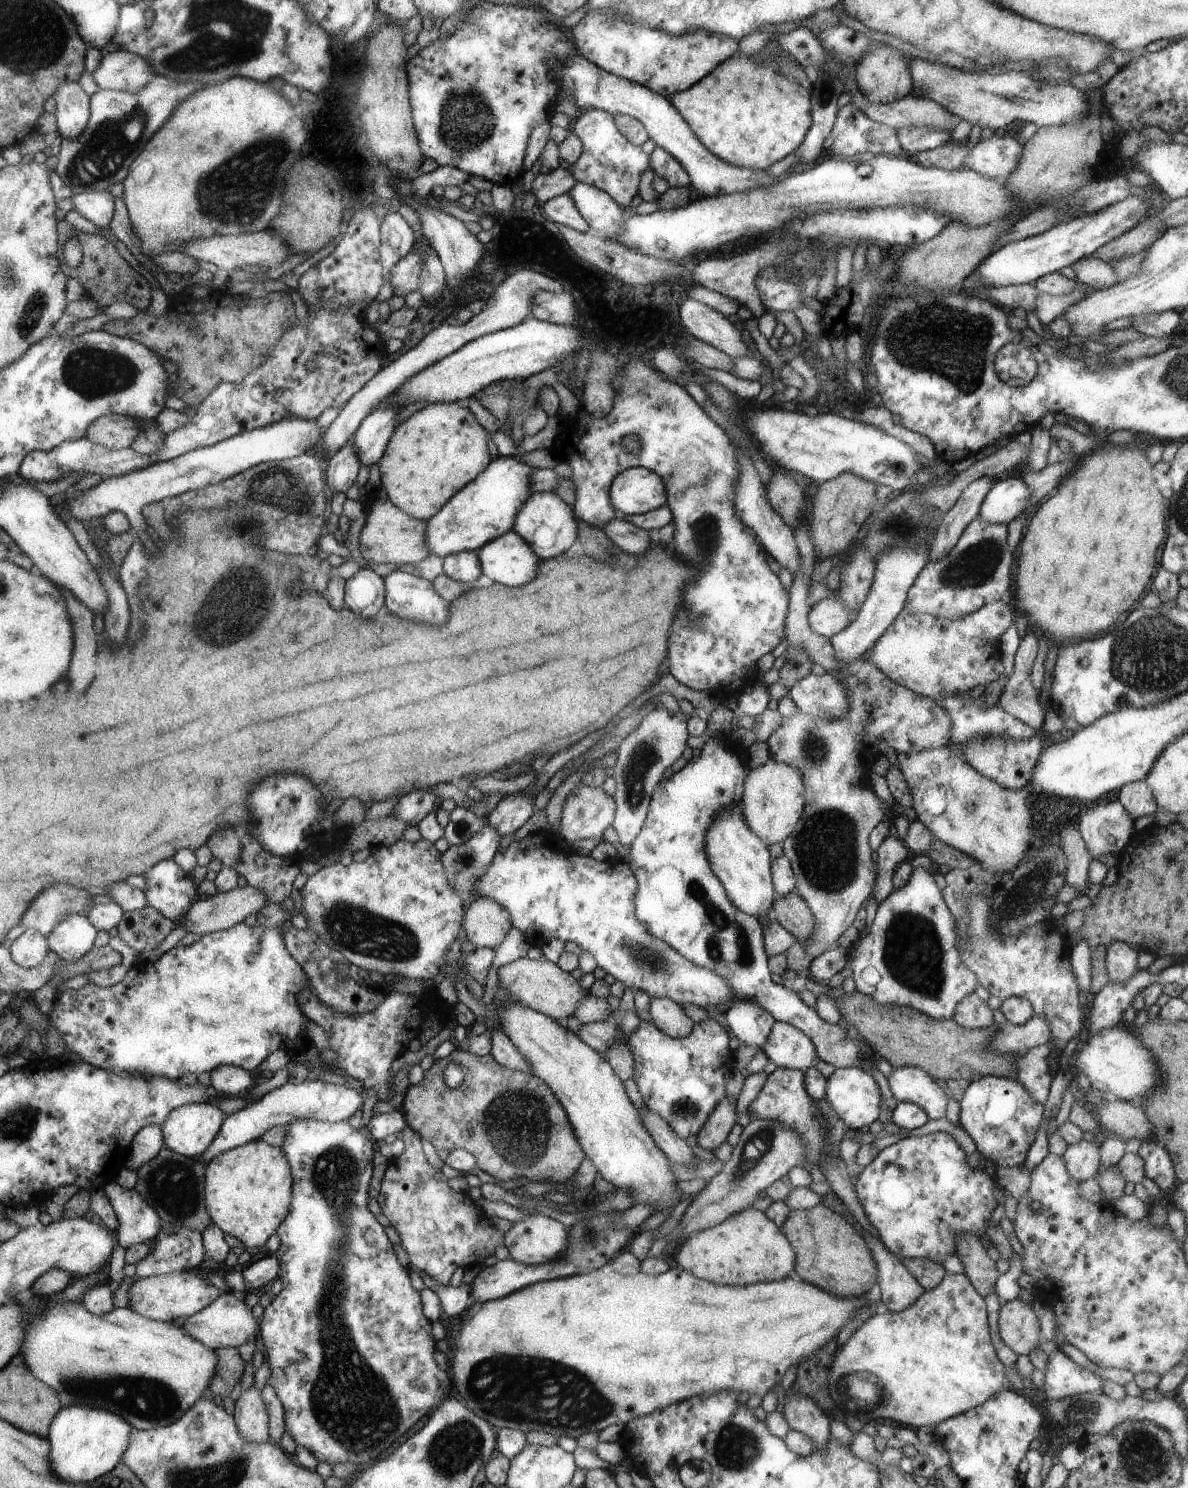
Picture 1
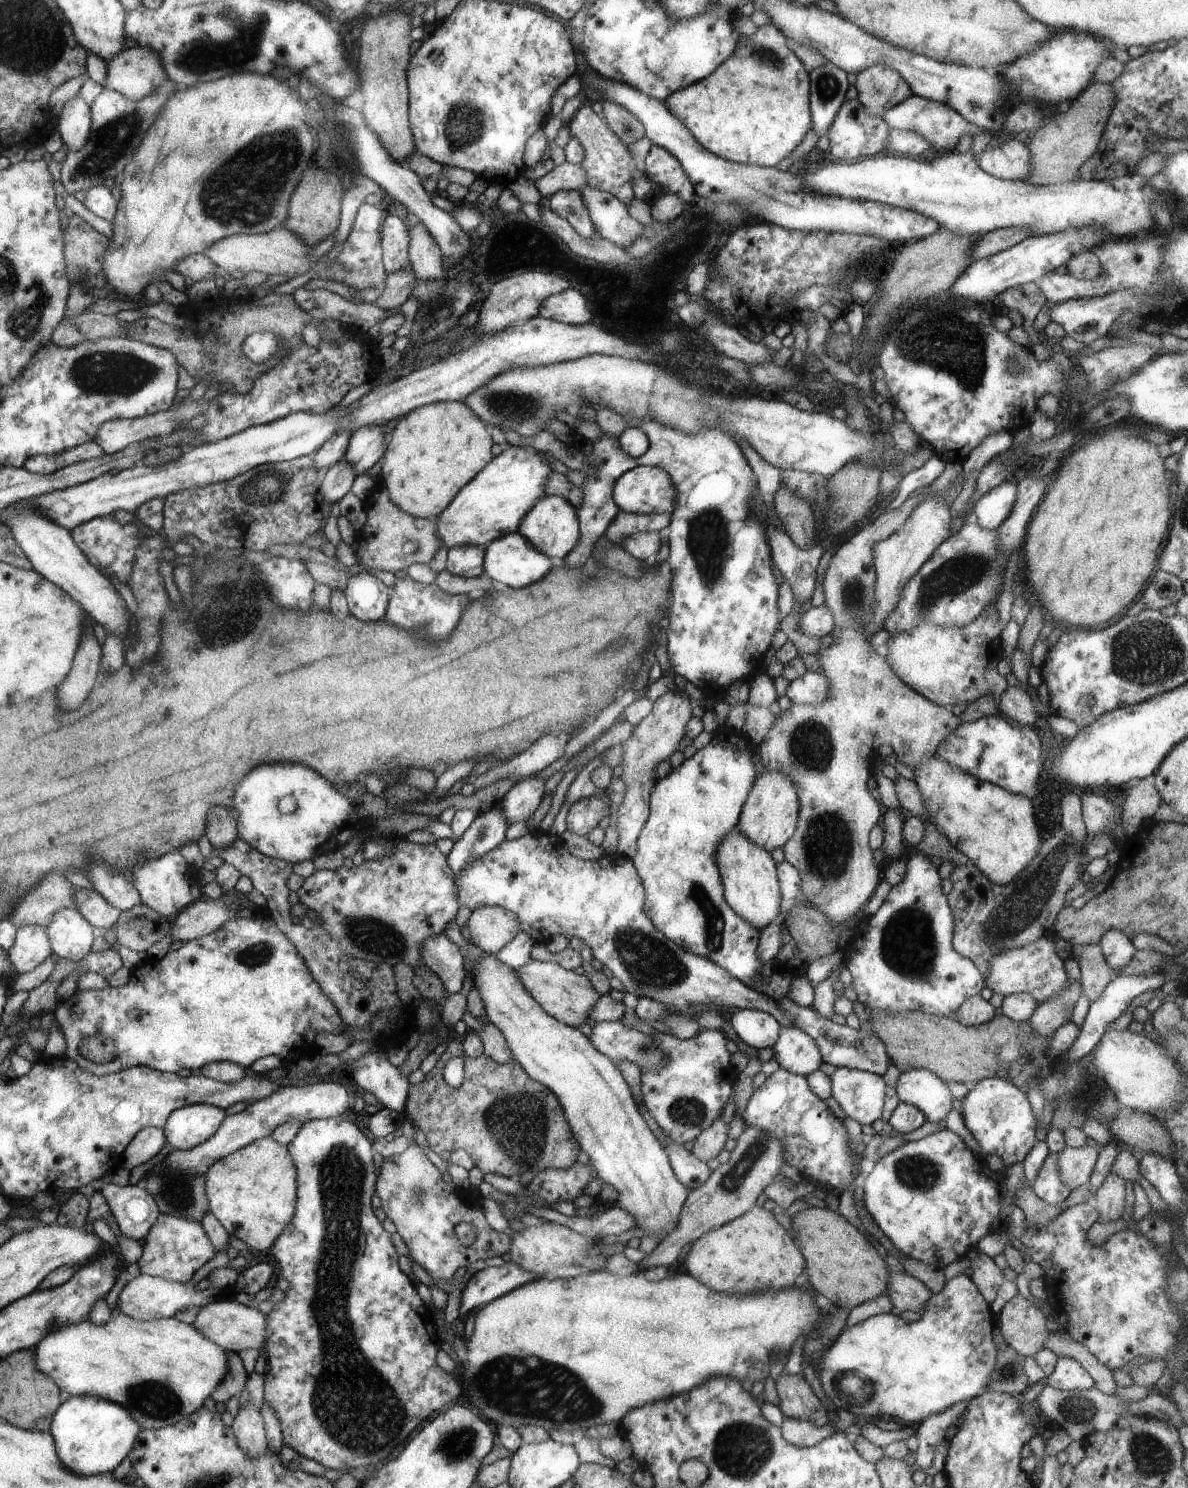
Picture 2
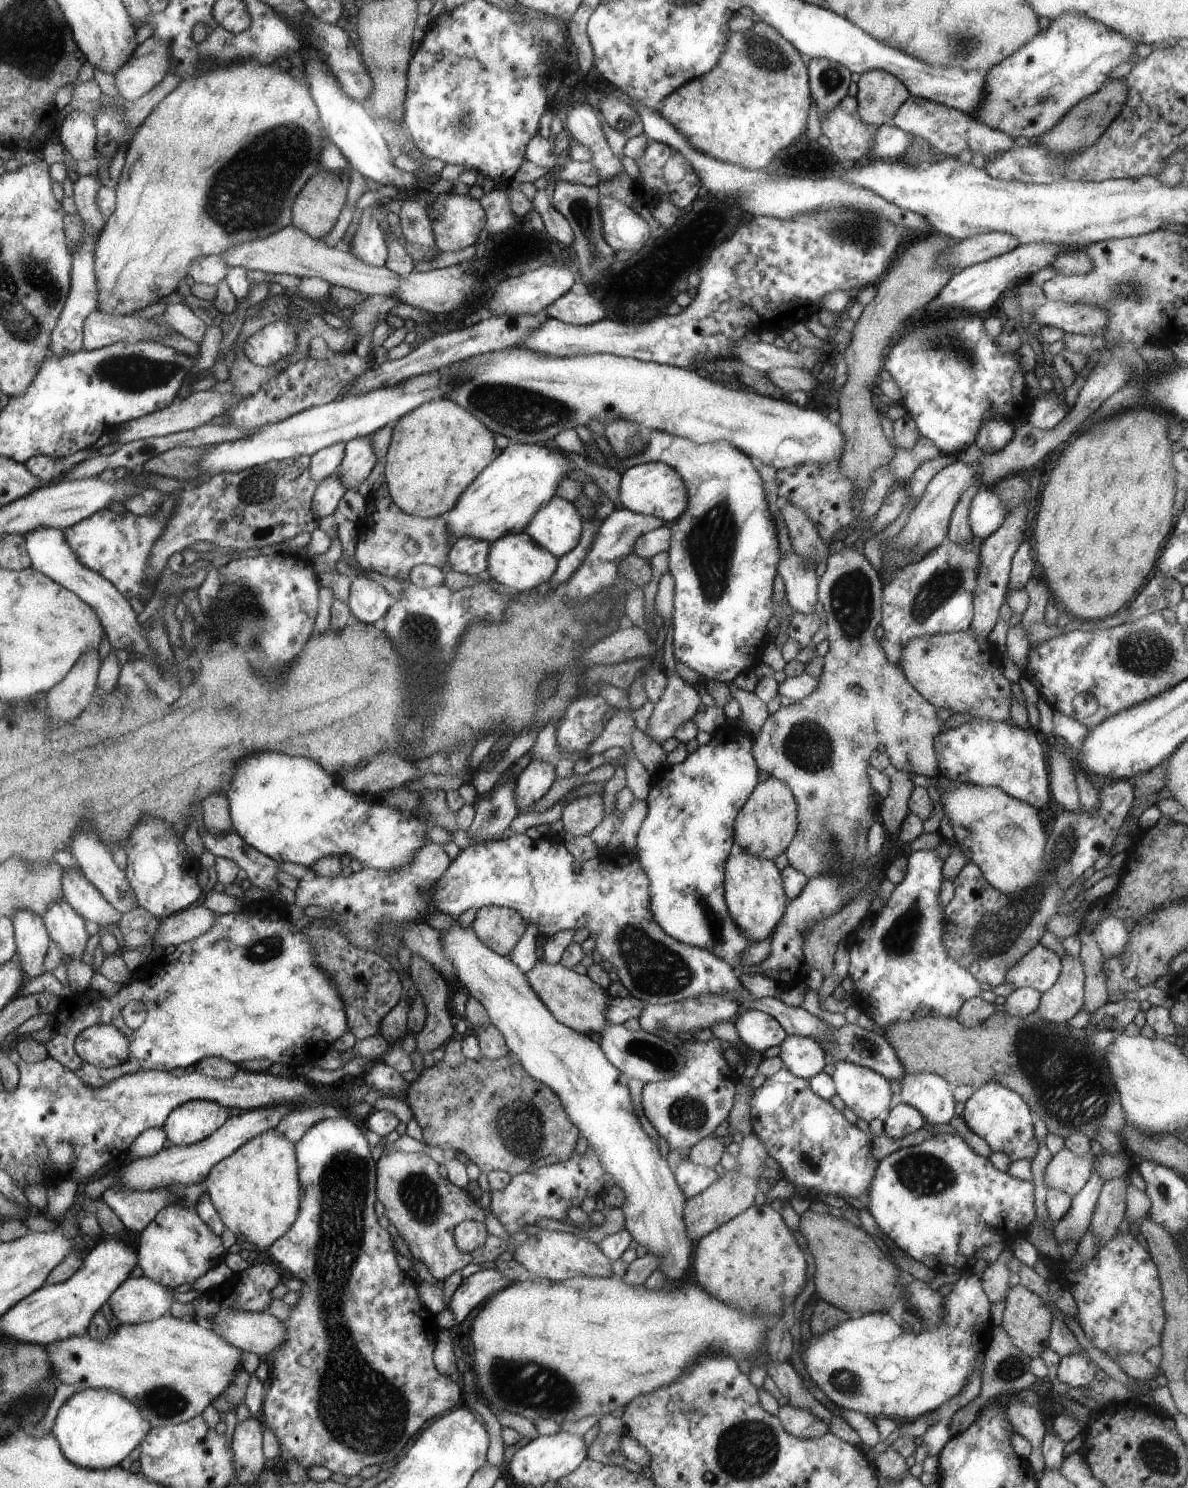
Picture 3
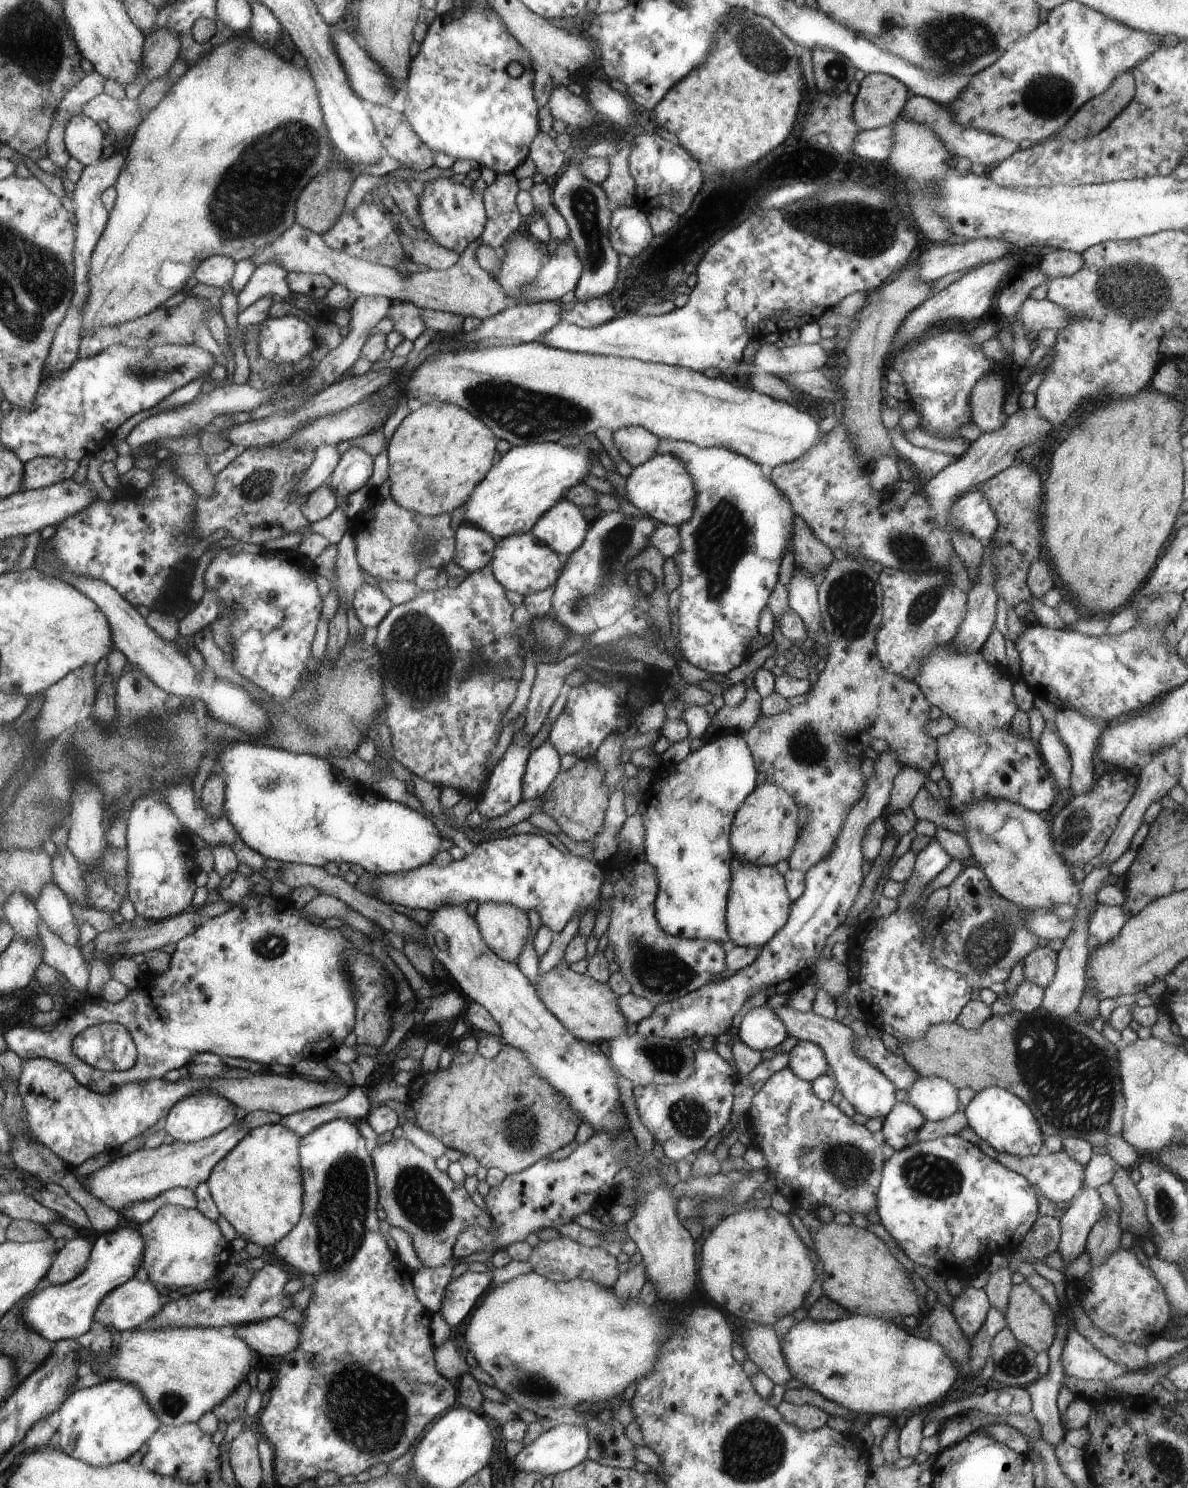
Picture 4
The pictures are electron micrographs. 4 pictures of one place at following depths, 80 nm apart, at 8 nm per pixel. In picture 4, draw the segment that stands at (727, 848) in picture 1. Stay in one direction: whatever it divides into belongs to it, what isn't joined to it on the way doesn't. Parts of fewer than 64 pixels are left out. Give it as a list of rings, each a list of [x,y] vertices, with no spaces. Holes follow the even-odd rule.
[[[735,863],[733,874],[726,910],[731,944],[762,948],[787,924],[794,904],[788,896],[785,878],[776,867],[763,867],[754,863]]]

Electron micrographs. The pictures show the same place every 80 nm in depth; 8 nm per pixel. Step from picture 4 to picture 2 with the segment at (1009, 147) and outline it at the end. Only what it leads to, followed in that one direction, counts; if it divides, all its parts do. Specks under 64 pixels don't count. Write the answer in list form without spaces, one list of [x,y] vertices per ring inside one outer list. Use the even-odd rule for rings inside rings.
[[[914,94],[905,98],[900,104],[893,106],[882,118],[882,120],[889,126],[890,129],[900,129],[901,131],[912,131],[916,135],[922,136],[928,142],[931,142],[932,150],[947,154],[948,152],[955,152],[960,138],[965,134],[970,135],[972,138],[979,132],[989,131],[991,133],[991,141],[994,143],[1000,143],[1006,141],[1008,136],[1004,130],[1000,132],[992,132],[990,130],[984,130],[978,125],[973,125],[969,123],[960,113],[952,110],[949,106],[939,103],[938,101],[928,100],[925,98],[920,98]]]

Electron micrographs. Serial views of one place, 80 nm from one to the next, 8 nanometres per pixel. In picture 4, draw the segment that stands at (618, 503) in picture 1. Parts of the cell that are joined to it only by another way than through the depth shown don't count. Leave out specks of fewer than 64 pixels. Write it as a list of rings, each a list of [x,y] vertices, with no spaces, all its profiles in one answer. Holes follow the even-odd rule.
[[[670,453],[657,454],[649,461],[637,466],[626,478],[626,488],[630,503],[664,525],[680,526],[692,518],[695,512],[698,491],[695,490],[693,476],[679,456]]]

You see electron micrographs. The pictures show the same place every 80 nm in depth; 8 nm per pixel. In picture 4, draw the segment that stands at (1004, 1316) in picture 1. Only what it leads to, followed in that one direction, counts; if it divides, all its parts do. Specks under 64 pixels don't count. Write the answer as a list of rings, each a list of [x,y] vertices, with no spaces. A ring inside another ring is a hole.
[[[1028,1281],[1015,1284],[1009,1296],[1009,1305],[1004,1320],[1013,1335],[1022,1344],[1033,1348],[1037,1354],[1047,1351],[1055,1337],[1055,1312],[1050,1305],[1033,1289]]]

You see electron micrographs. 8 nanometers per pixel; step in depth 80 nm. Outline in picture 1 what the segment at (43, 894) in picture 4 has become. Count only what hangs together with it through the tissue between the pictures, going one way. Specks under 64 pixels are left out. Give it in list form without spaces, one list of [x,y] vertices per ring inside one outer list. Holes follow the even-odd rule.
[[[71,914],[66,915],[46,937],[49,949],[69,963],[94,948],[97,930],[84,915]]]

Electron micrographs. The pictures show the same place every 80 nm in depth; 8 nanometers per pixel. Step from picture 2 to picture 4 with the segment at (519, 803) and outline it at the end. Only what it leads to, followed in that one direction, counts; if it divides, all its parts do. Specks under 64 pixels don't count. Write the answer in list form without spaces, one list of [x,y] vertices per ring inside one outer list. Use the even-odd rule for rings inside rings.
[[[546,740],[531,750],[523,778],[523,800],[542,796],[559,775],[561,754]]]

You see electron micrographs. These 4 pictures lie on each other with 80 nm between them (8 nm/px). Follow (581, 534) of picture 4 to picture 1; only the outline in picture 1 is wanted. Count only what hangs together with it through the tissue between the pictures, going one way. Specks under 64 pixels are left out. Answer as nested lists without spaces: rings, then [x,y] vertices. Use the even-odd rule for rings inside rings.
[[[533,492],[523,508],[519,510],[513,531],[524,538],[540,558],[548,560],[564,554],[576,542],[579,534],[577,520],[574,508],[562,501],[556,493]]]

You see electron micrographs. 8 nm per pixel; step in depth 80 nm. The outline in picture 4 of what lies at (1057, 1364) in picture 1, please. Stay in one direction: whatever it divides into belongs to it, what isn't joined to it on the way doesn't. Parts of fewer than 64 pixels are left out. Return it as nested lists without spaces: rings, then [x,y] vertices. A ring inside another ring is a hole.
[[[1075,1328],[1069,1332],[1063,1350],[1063,1367],[1065,1376],[1080,1378],[1080,1380],[1107,1381],[1117,1377],[1122,1371],[1129,1371],[1128,1367],[1120,1368],[1112,1359],[1102,1354]]]

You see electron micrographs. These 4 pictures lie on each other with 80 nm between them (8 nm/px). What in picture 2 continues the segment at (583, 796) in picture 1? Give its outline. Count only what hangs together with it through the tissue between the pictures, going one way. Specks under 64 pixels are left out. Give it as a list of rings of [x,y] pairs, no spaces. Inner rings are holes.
[[[599,796],[584,797],[570,806],[566,824],[567,830],[575,835],[588,835],[600,824],[600,820],[611,814],[610,808]]]

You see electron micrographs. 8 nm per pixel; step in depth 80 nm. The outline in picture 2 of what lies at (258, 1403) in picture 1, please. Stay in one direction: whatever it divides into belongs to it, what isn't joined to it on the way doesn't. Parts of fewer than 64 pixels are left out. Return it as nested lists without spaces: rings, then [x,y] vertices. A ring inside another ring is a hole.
[[[248,1400],[240,1407],[231,1430],[238,1444],[247,1452],[248,1458],[257,1459],[267,1453],[266,1432],[260,1410]]]

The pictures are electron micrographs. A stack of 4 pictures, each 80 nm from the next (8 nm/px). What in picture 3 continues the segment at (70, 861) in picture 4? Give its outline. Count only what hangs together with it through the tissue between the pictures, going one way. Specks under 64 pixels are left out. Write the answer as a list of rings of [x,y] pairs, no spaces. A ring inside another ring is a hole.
[[[66,870],[62,877],[63,899],[84,919],[102,924],[108,929],[123,917],[96,890],[96,887],[83,875],[82,871]]]

